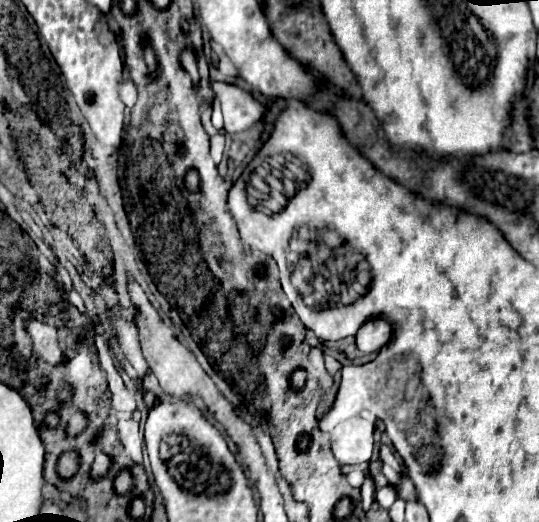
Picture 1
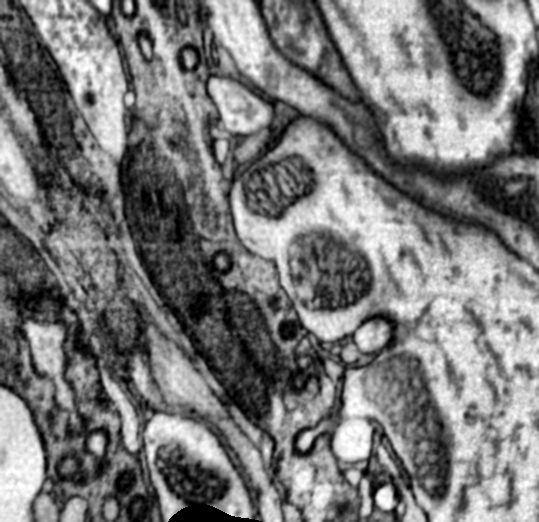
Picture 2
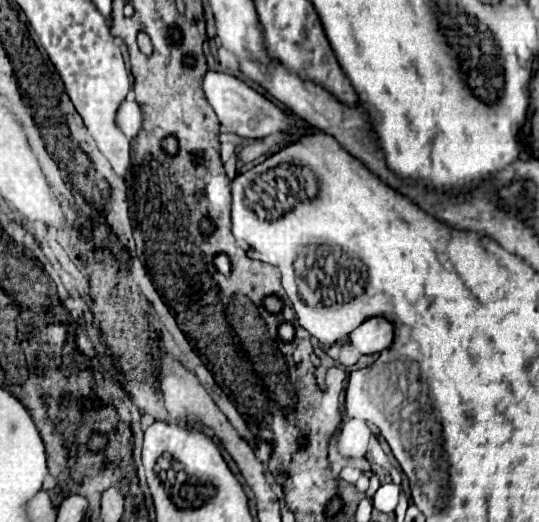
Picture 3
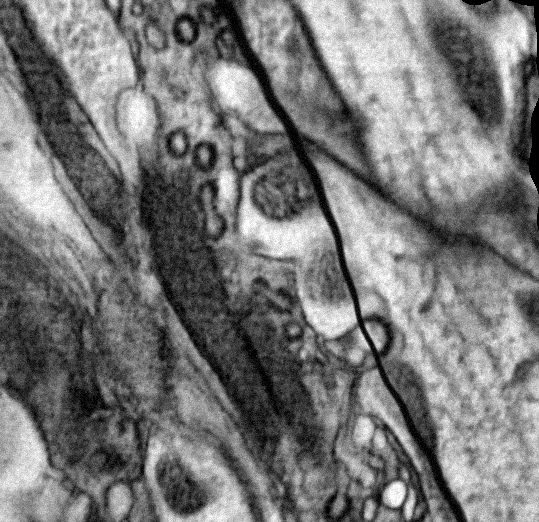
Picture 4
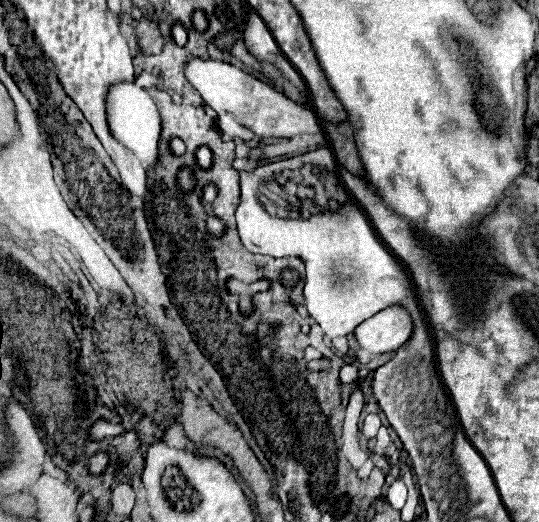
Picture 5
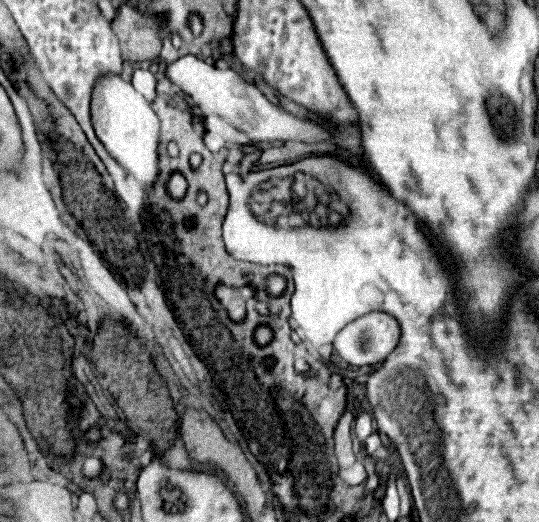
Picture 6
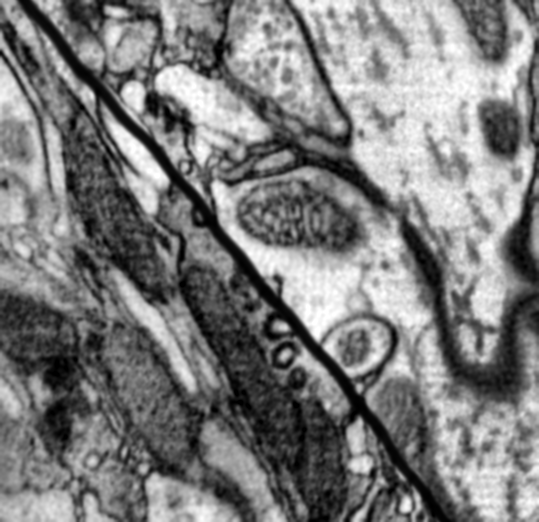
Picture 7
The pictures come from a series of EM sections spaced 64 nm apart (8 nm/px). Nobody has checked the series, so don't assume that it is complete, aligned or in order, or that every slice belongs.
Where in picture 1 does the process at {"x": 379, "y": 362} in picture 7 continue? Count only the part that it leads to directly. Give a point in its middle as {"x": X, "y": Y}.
{"x": 375, "y": 335}

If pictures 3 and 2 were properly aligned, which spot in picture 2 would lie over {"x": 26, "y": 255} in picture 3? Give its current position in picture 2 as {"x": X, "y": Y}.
{"x": 26, "y": 255}

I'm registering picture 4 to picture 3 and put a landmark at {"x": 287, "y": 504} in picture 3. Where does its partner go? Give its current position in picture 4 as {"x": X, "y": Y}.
{"x": 291, "y": 502}

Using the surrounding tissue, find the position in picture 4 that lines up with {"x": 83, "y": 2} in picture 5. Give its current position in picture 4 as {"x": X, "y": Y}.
{"x": 82, "y": 2}

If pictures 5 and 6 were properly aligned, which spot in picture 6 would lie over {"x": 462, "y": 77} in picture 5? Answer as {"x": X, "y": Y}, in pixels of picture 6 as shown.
{"x": 470, "y": 73}

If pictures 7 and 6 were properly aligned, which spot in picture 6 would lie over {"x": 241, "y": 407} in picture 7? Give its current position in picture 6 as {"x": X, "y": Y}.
{"x": 231, "y": 415}

